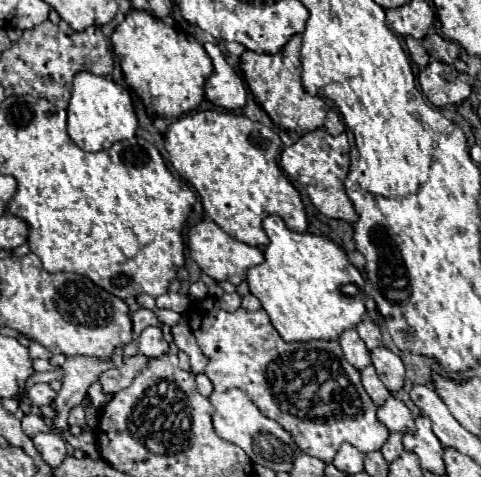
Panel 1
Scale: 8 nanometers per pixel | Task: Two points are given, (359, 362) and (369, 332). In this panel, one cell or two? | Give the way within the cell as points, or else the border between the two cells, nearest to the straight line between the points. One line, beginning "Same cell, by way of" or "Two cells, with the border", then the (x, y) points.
Two cells, with the border (355, 328), (358, 331), (360, 338), (362, 338), (362, 340), (366, 343), (366, 346), (370, 351)

